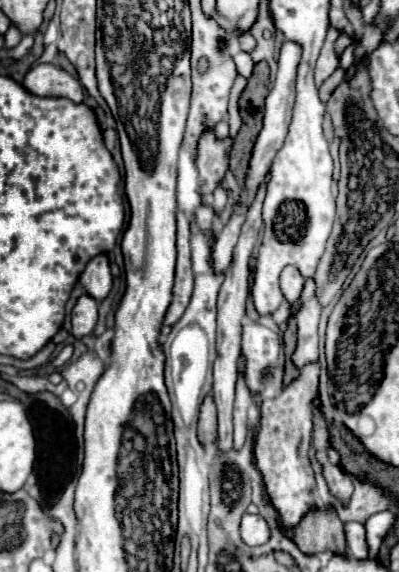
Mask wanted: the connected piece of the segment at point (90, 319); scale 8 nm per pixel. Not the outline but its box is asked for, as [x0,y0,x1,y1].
[72,293,98,339]

